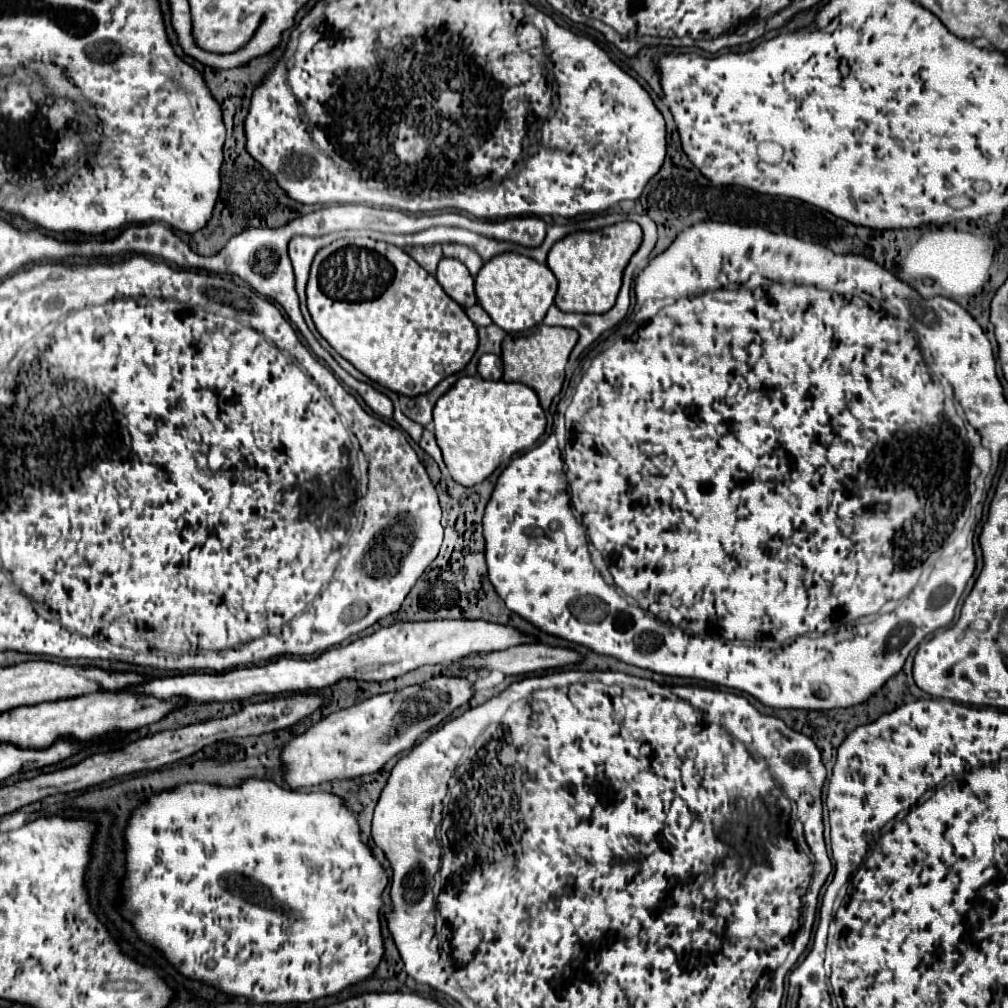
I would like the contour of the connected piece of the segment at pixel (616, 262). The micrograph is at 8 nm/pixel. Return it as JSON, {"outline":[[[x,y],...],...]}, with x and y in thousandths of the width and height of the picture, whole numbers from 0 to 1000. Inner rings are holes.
{"outline":[[[616,219],[594,229],[564,231],[545,249],[543,263],[555,279],[551,303],[557,309],[600,311],[610,303],[618,267],[636,243],[636,225],[628,219]]]}

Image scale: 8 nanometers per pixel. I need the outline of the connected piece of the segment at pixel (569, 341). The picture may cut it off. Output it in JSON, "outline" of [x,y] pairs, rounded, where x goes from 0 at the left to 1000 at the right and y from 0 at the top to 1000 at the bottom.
{"outline":[[[533,322],[529,326],[517,328],[517,330],[505,330],[499,336],[499,378],[515,378],[523,384],[527,384],[539,406],[545,406],[549,394],[557,388],[559,376],[561,376],[561,362],[564,356],[566,346],[570,344],[574,332],[568,326],[561,324],[543,324]]]}

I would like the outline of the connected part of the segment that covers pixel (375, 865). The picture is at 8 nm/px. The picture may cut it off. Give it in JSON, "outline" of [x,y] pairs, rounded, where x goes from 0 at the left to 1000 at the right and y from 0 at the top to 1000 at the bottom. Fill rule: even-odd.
{"outline":[[[245,773],[237,781],[184,777],[172,785],[152,789],[140,803],[134,805],[124,824],[124,838],[126,838],[126,872],[122,874],[122,888],[126,910],[132,914],[138,930],[160,941],[162,947],[184,969],[215,977],[225,987],[253,991],[255,995],[305,995],[324,987],[332,987],[338,981],[346,979],[348,975],[368,969],[380,949],[376,906],[378,886],[384,880],[384,872],[380,872],[380,862],[376,854],[358,834],[354,813],[340,799],[340,793],[334,789],[322,785],[316,787],[289,785],[287,781],[277,781],[271,775],[263,773]]]}

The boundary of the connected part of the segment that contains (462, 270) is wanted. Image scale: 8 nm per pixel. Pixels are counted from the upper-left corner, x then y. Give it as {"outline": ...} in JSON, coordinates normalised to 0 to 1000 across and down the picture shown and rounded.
{"outline":[[[439,255],[436,259],[436,267],[434,267],[432,275],[434,275],[436,283],[441,287],[441,291],[449,299],[453,299],[459,307],[473,301],[471,287],[469,287],[469,275],[467,275],[465,267],[457,259]]]}

